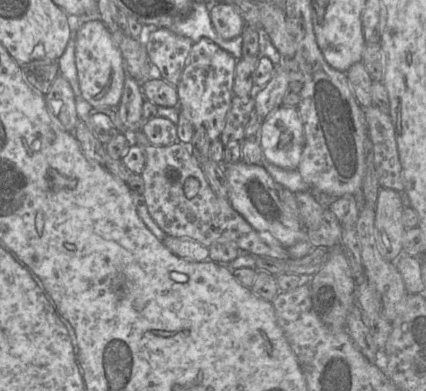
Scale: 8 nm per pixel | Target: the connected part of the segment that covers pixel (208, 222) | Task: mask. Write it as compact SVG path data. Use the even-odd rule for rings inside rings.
M142 131L128 133L133 143L142 147L146 164L141 176L144 181L142 193L149 214L167 235L192 239L210 247L217 242L233 242L242 253L285 260L290 258L287 248L272 237L269 232L255 230L243 216L235 211L229 200L219 197L209 185L201 165L191 154L187 145L175 142L168 146L154 146L148 143ZM188 178L195 178L200 188L196 196L187 198L184 184Z

